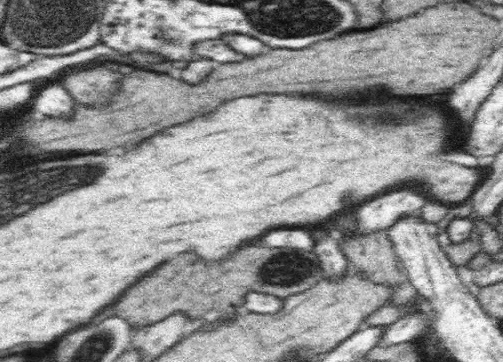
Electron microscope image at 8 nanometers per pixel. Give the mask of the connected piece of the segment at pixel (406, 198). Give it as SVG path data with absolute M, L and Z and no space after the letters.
M401 186L387 194L381 194L373 200L367 200L359 206L359 218L357 218L357 230L359 232L373 232L387 228L405 214L417 214L429 198L413 186Z

